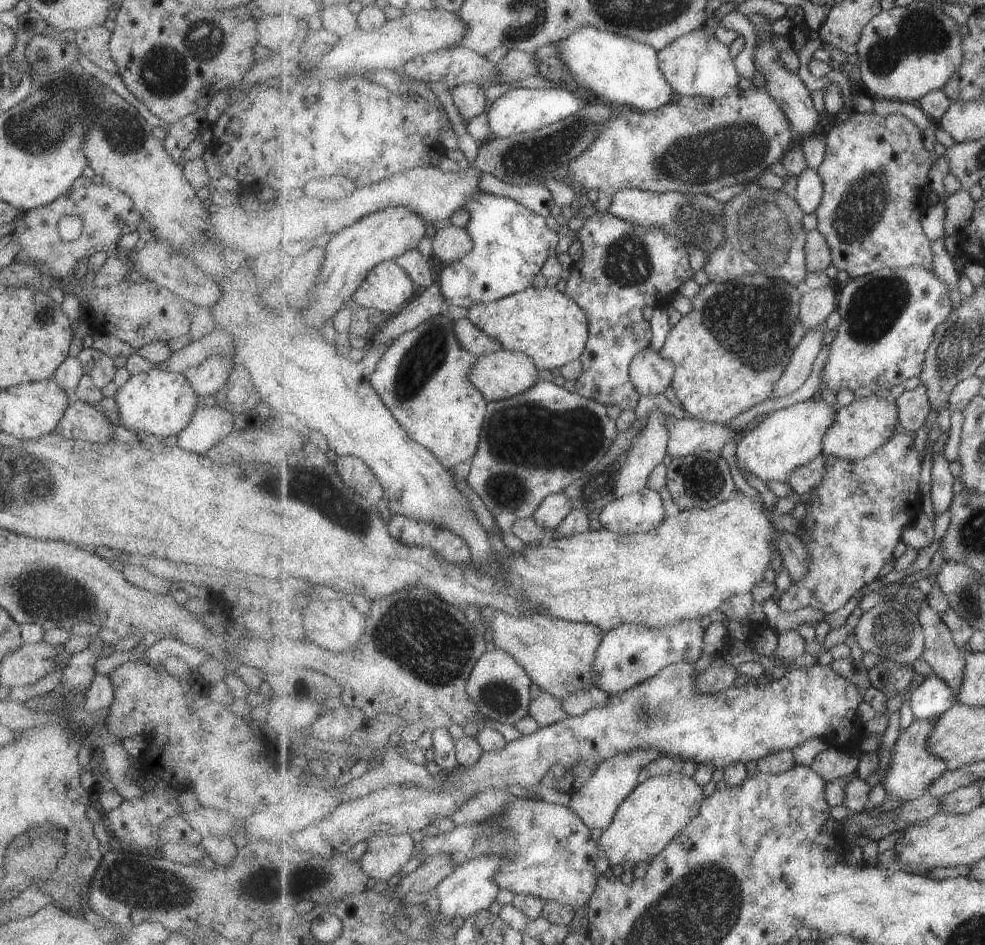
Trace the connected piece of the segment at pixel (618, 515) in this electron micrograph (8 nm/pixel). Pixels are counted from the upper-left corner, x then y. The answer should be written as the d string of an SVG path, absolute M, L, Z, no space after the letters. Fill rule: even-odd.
M646 487L607 504L598 519L602 528L627 535L659 529L666 522L665 514L661 494Z

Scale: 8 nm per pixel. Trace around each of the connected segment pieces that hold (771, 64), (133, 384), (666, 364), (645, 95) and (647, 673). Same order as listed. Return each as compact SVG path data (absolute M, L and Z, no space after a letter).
M756 32L757 44L754 48L754 65L756 70L759 70L764 77L765 88L774 96L774 100L779 104L779 107L782 107L782 110L786 112L787 119L792 123L794 133L799 136L800 141L803 141L815 134L815 126L819 124L819 112L815 110L811 92L805 86L805 82L801 80L801 76L795 74L795 72L789 72L783 66L781 58L779 58L779 50L773 46L771 38L773 38L772 33Z
M156 368L131 375L117 388L113 400L124 428L136 434L152 434L162 438L176 436L181 432L189 424L191 414L201 405L199 396L192 390L183 374Z
M649 347L632 362L630 376L639 394L655 395L663 394L667 388L672 387L676 371L675 362Z
M579 26L565 40L559 40L557 46L575 82L589 90L593 99L643 112L670 104L677 93L659 68L658 51L647 44L595 26Z
M681 620L675 626L665 626L663 628L653 628L645 626L631 626L623 624L610 632L605 633L602 646L599 646L597 658L593 666L594 685L609 695L619 695L629 691L632 687L641 685L643 682L659 675L663 669L671 664L678 664L687 660L687 662L699 661L703 657L704 638L706 637L706 628L701 626L697 620Z

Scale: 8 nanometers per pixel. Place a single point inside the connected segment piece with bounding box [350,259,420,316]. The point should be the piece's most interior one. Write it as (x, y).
(388, 288)

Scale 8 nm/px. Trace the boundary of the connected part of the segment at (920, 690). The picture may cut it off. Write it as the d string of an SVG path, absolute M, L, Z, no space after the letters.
M934 673L927 676L910 698L913 718L920 720L937 719L955 704L952 687Z

